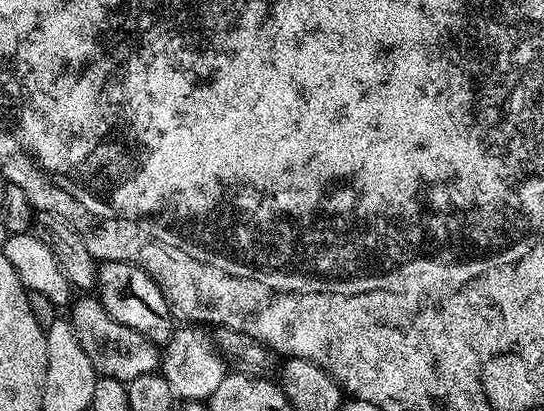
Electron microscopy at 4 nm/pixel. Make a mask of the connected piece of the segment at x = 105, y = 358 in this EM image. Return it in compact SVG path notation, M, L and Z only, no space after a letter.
M80 296L80 299L78 298L71 303L70 321L74 336L78 338L86 356L90 358L97 375L118 379L119 382L127 384L135 377L157 373L161 356L157 343L151 342L149 338L142 336L142 332L134 328L126 328L126 324L118 324L118 320L114 320L114 316L106 312L99 297Z

